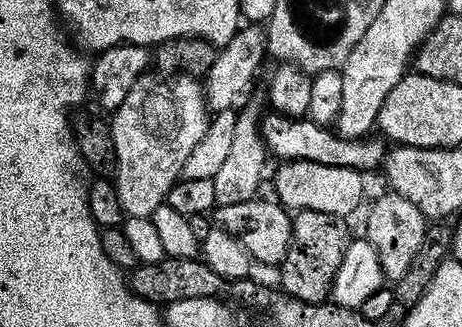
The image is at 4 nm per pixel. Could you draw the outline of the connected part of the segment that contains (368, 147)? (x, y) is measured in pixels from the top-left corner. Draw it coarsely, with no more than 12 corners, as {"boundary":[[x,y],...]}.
{"boundary":[[270,113],[261,135],[282,163],[380,171],[380,137],[344,139]]}

